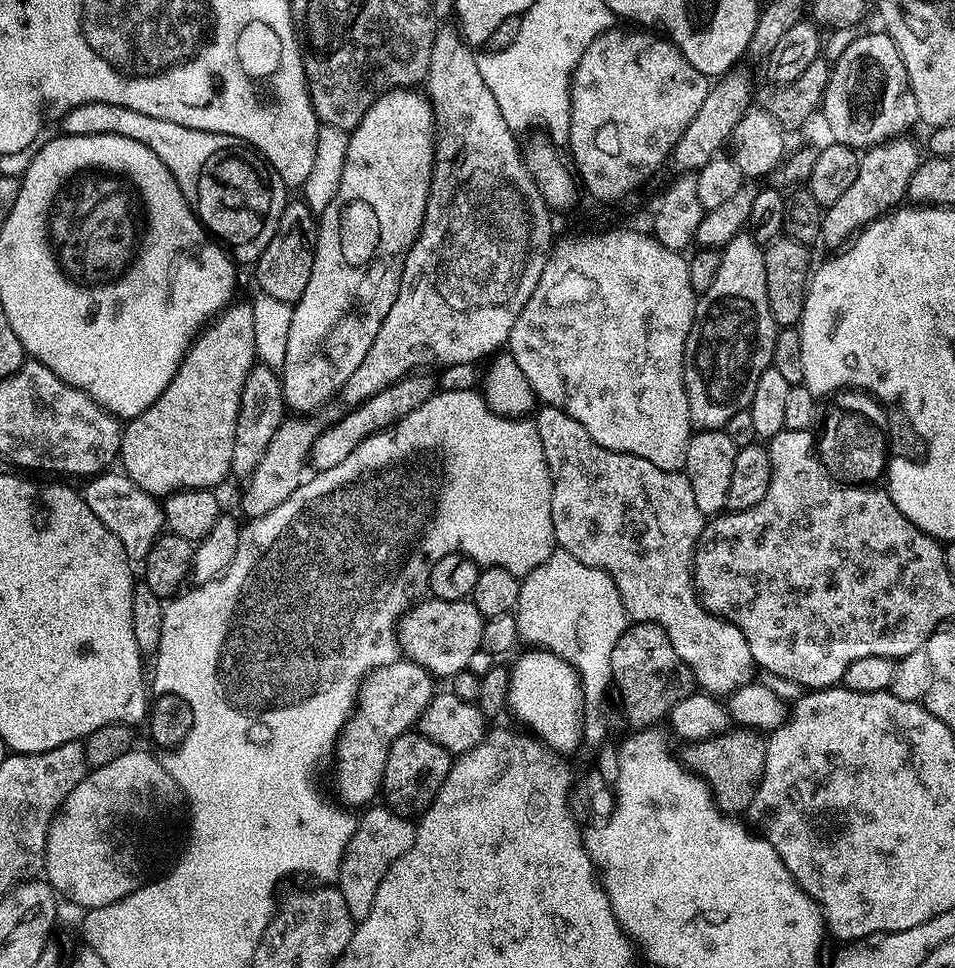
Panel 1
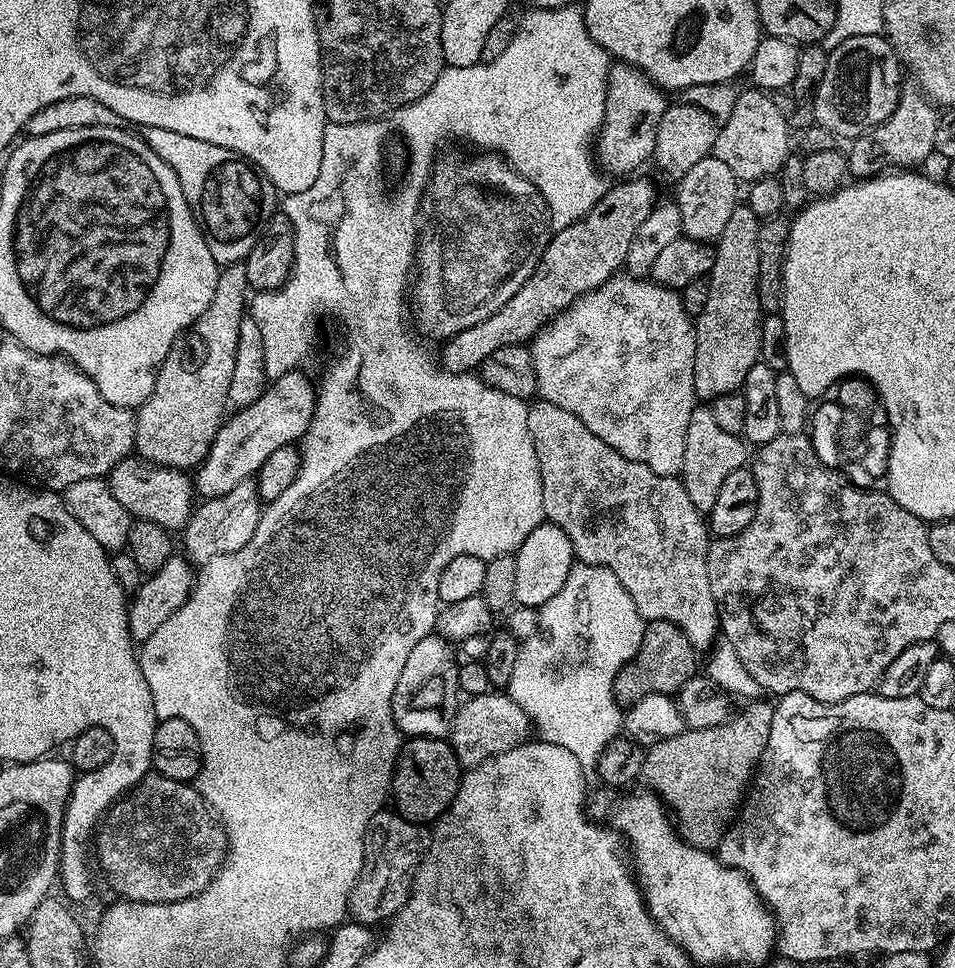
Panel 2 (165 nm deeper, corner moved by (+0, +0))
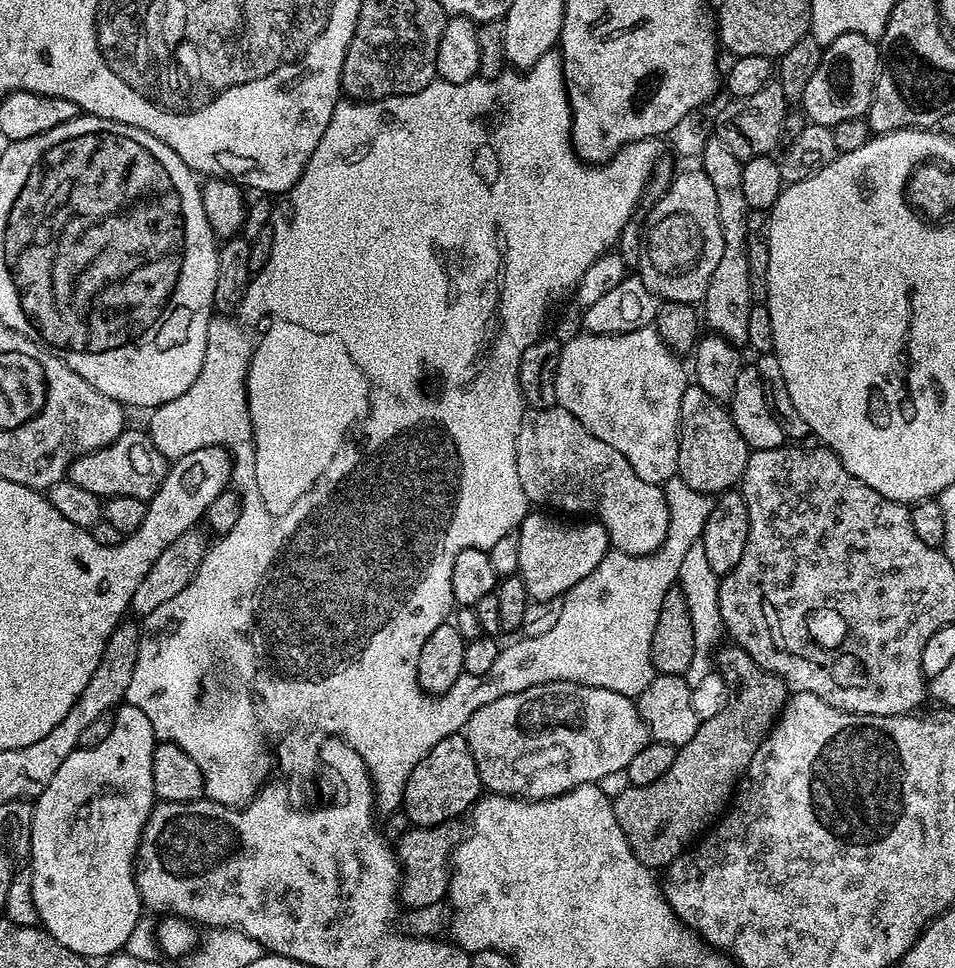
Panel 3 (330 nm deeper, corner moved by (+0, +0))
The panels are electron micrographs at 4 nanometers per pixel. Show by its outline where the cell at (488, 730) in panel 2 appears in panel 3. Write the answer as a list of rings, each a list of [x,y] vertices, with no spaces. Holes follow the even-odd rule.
[[[565,680],[530,686],[521,692],[506,694],[506,698],[486,702],[486,706],[474,710],[468,720],[466,735],[481,785],[489,793],[526,800],[545,800],[583,784],[604,782],[615,772],[623,773],[630,758],[645,751],[650,744],[648,728],[633,697]]]

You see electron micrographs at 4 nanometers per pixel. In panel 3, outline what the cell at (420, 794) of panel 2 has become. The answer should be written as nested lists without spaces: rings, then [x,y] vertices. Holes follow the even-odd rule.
[[[457,734],[442,738],[418,766],[406,782],[402,812],[408,815],[408,824],[417,828],[433,828],[447,820],[463,817],[480,799],[482,785],[478,766],[474,766],[474,754],[470,754],[467,735]]]

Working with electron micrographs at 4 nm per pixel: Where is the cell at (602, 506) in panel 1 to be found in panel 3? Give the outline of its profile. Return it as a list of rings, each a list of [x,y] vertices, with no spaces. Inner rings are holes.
[[[528,408],[518,430],[516,457],[518,482],[522,482],[522,490],[526,490],[533,505],[543,506],[548,510],[565,508],[568,512],[588,512],[584,514],[591,514],[604,527],[608,543],[615,551],[631,556],[651,556],[668,537],[668,503],[663,487],[642,482],[642,478],[634,474],[634,466],[630,466],[625,456],[618,454],[614,446],[606,446],[602,438],[594,438],[594,434],[590,434],[586,426],[582,426],[582,422],[578,422],[578,418],[574,418],[574,414],[570,414],[565,408]]]

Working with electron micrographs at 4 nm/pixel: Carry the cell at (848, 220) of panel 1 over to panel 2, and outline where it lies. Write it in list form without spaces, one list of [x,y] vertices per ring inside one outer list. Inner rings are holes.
[[[913,90],[913,92],[901,91],[900,101],[894,112],[890,114],[890,118],[886,118],[886,122],[874,126],[870,131],[863,132],[861,136],[857,136],[851,141],[852,149],[847,149],[846,152],[849,173],[856,178],[867,178],[887,173],[889,170],[912,170],[920,166],[920,163],[928,155],[931,157],[935,153],[934,130],[936,129],[937,119],[938,112],[931,100],[925,98],[916,90]]]

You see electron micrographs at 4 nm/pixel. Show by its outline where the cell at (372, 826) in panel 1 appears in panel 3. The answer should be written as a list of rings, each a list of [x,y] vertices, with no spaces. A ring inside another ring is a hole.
[[[459,819],[447,820],[433,828],[409,827],[408,833],[395,845],[396,858],[400,861],[400,891],[401,901],[405,900],[408,908],[421,908],[444,900],[448,894],[448,877],[452,851],[462,839],[462,827]]]

